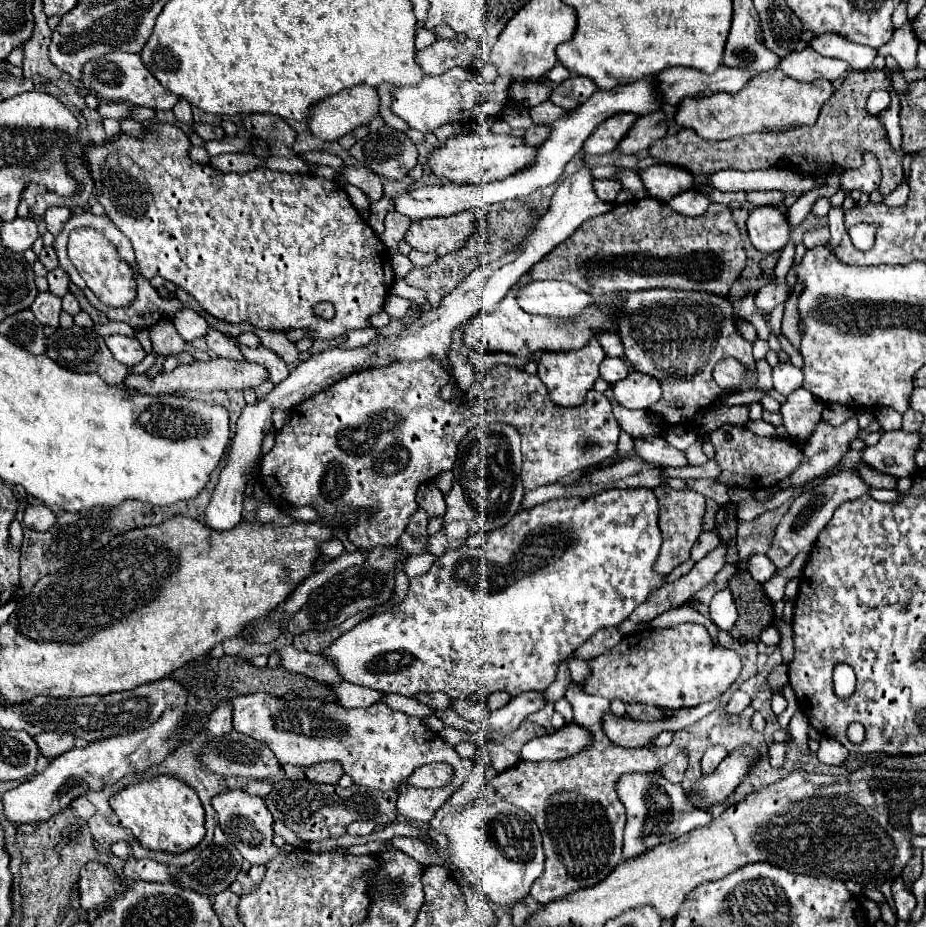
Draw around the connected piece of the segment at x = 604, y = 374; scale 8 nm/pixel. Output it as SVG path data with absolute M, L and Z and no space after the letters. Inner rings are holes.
M604 357L604 361L600 363L600 377L606 379L610 385L616 383L616 381L620 381L626 375L628 375L628 367L626 367L624 359Z

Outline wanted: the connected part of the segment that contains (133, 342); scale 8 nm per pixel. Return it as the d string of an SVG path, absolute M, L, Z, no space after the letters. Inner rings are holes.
M108 335L106 345L112 351L112 355L126 363L128 367L140 363L146 357L146 351L142 349L140 341L136 337L126 337L126 335Z

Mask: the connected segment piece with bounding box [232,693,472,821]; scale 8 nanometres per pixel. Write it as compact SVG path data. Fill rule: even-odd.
M252 693L234 697L232 707L234 729L268 745L282 765L292 763L298 767L310 767L324 761L336 761L356 785L380 791L398 789L398 811L410 821L430 821L444 801L464 785L472 769L472 761L458 757L454 747L432 731L424 719L396 711L384 701L376 701L364 709L346 709L334 701L326 703L322 699L306 697L278 699L268 693ZM278 711L280 727L276 723ZM436 761L448 761L454 767L454 779L450 785L440 789L406 787L406 779L414 769Z

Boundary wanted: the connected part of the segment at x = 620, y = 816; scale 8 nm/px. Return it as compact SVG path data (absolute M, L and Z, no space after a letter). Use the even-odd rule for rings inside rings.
M576 683L568 687L566 699L572 703L574 717L580 719L580 725L592 733L592 741L580 753L566 757L564 761L544 760L538 763L520 761L512 769L502 771L484 787L486 803L510 801L526 809L538 821L538 827L542 829L542 839L544 839L544 849L546 849L546 869L544 869L544 875L532 885L532 891L530 891L530 895L540 903L550 903L574 891L594 887L602 879L606 879L616 869L618 863L622 863L622 835L624 835L626 815L624 815L624 805L616 791L616 783L620 781L622 775L628 775L628 773L658 773L660 771L660 761L650 749L620 747L604 735L602 717L604 717L604 711L610 709L610 703L606 699L582 693L582 689L576 687Z

